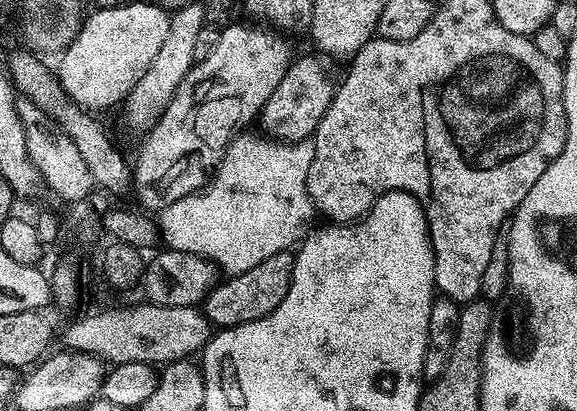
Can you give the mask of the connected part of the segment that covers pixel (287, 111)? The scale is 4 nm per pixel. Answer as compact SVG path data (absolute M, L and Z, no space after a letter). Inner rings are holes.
M298 58L291 61L284 76L281 77L272 95L269 96L260 111L263 129L271 136L286 142L301 142L309 139L320 124L328 104L334 99L335 83L330 83L326 70L322 67L323 59Z

